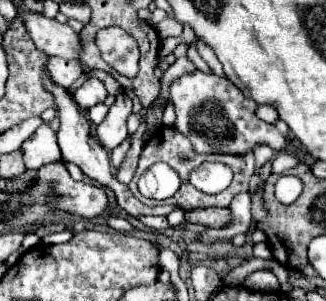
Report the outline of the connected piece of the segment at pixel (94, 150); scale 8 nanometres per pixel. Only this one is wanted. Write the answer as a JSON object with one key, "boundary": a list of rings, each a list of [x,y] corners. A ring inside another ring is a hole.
{"boundary":[[[45,75],[45,87],[53,93],[53,97],[55,97],[55,105],[57,105],[57,111],[59,111],[61,127],[59,127],[59,131],[57,131],[57,139],[59,139],[59,147],[61,147],[61,153],[63,153],[63,159],[65,159],[65,161],[75,163],[75,165],[77,165],[77,167],[79,167],[89,179],[97,181],[101,187],[111,189],[111,191],[115,193],[115,197],[117,197],[119,207],[125,209],[125,211],[133,217],[139,217],[142,215],[169,215],[171,211],[179,208],[179,206],[175,205],[158,205],[150,207],[143,203],[139,203],[139,201],[131,195],[129,187],[123,185],[123,183],[119,183],[117,177],[109,171],[109,155],[107,155],[107,151],[99,145],[99,141],[91,135],[89,121],[87,121],[85,113],[79,111],[79,107],[77,107],[75,101],[67,95],[67,91],[63,91],[61,87],[57,87],[57,85],[49,79],[49,75]]]}

